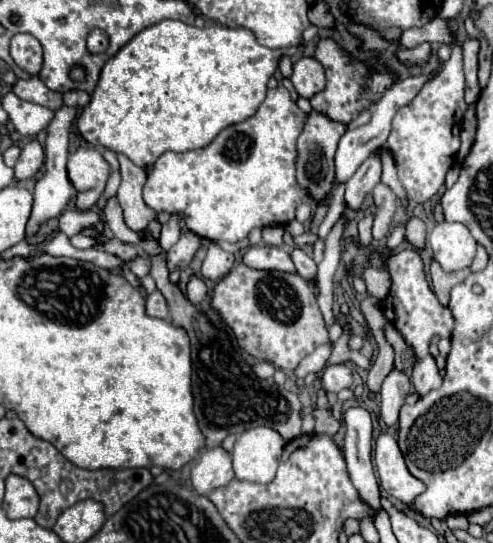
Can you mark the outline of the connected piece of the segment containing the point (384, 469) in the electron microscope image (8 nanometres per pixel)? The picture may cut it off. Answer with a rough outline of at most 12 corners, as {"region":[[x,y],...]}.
{"region":[[376,437],[382,489],[410,505],[424,491],[404,465],[396,437]]}

